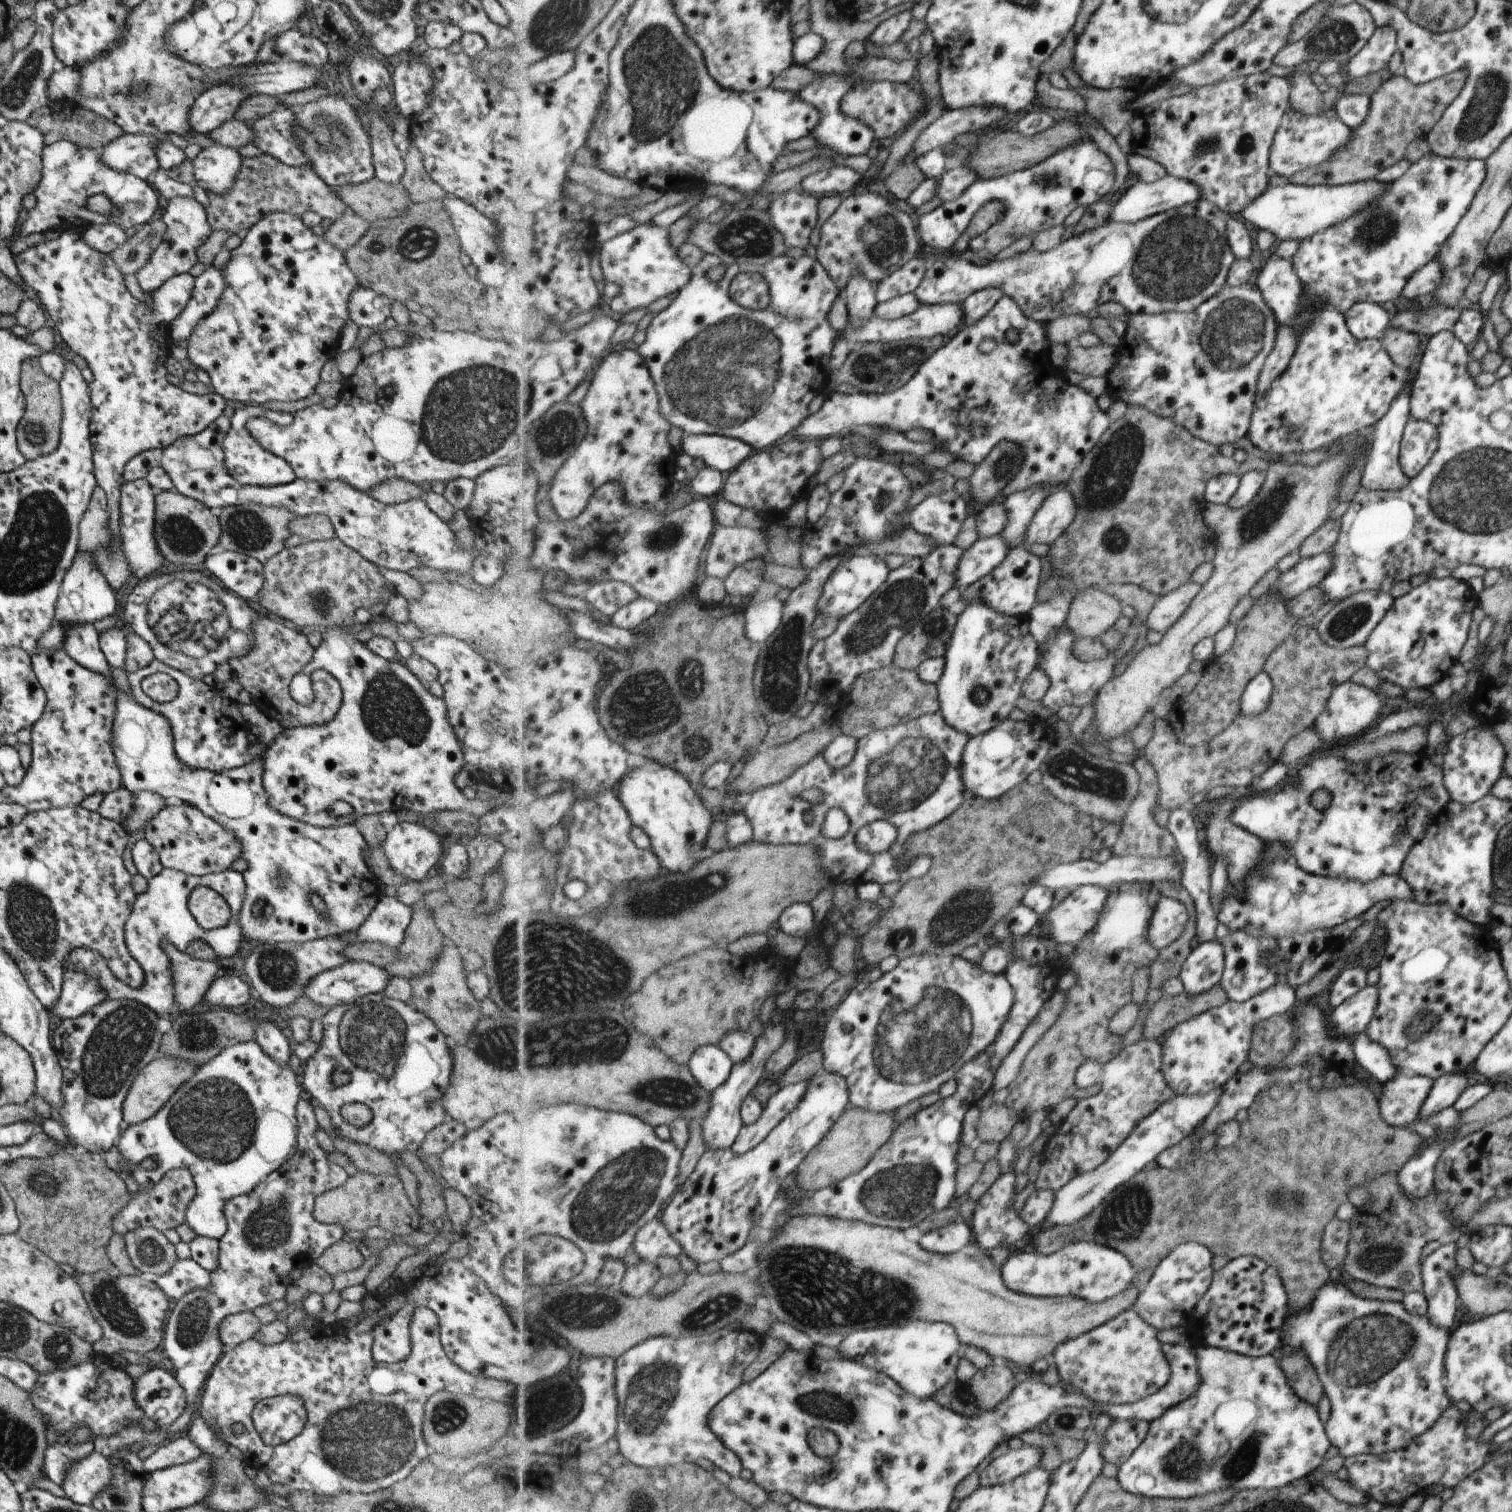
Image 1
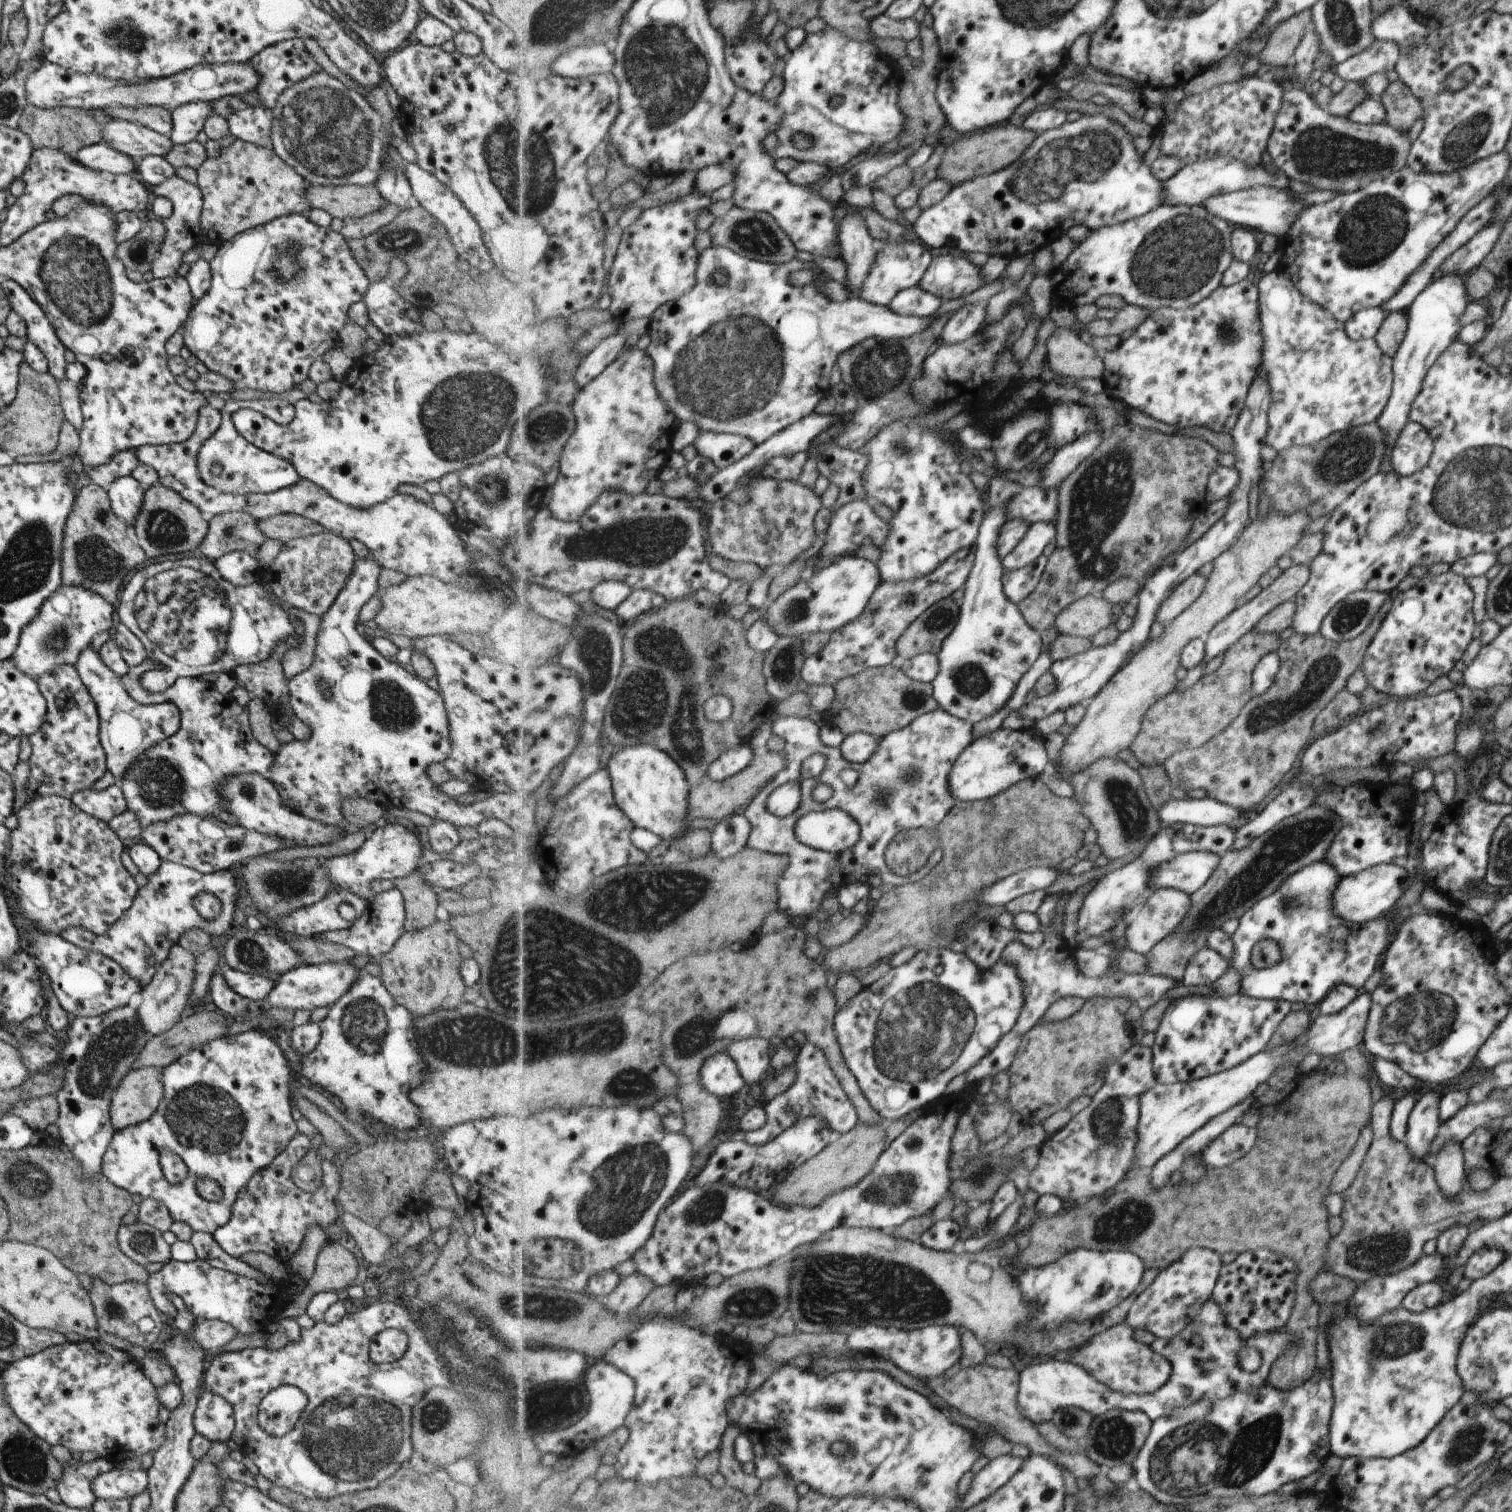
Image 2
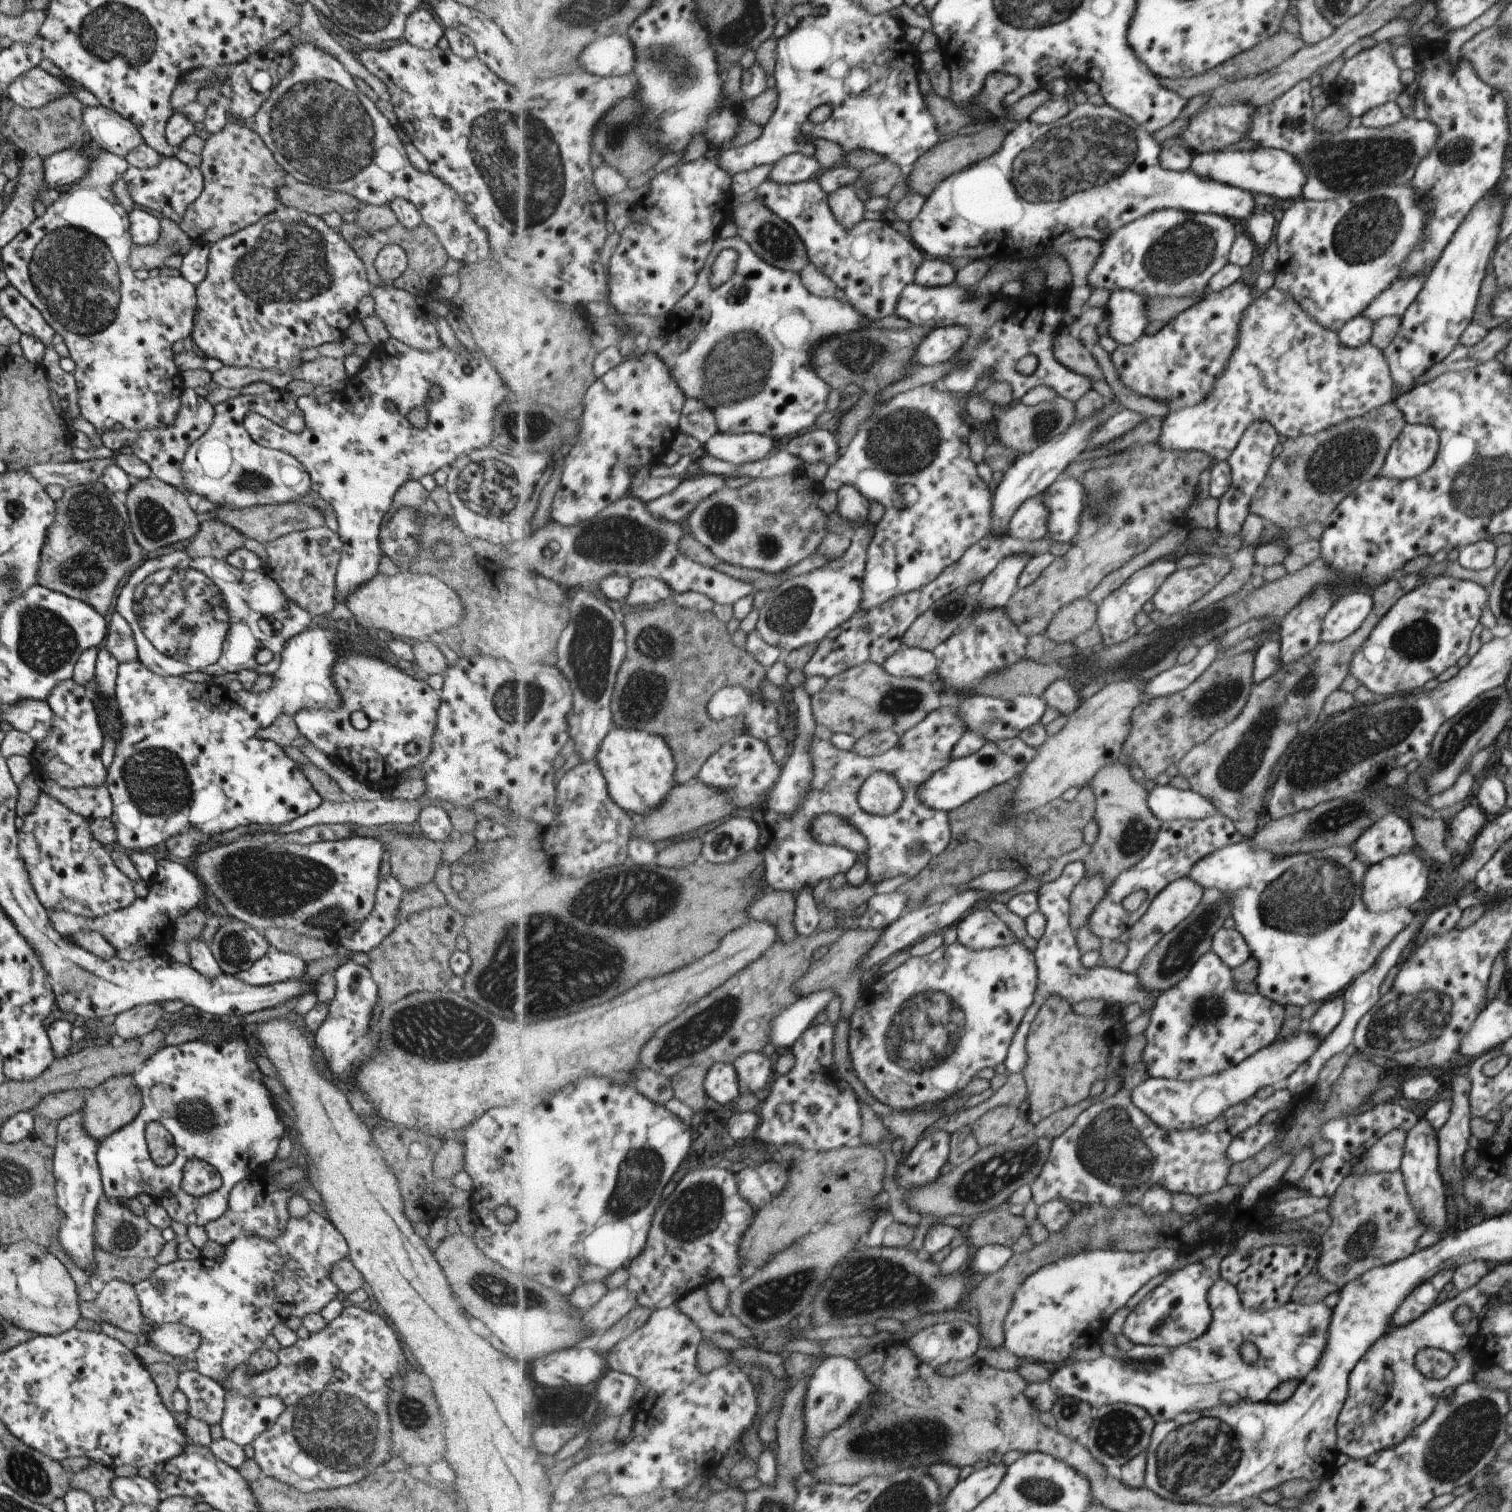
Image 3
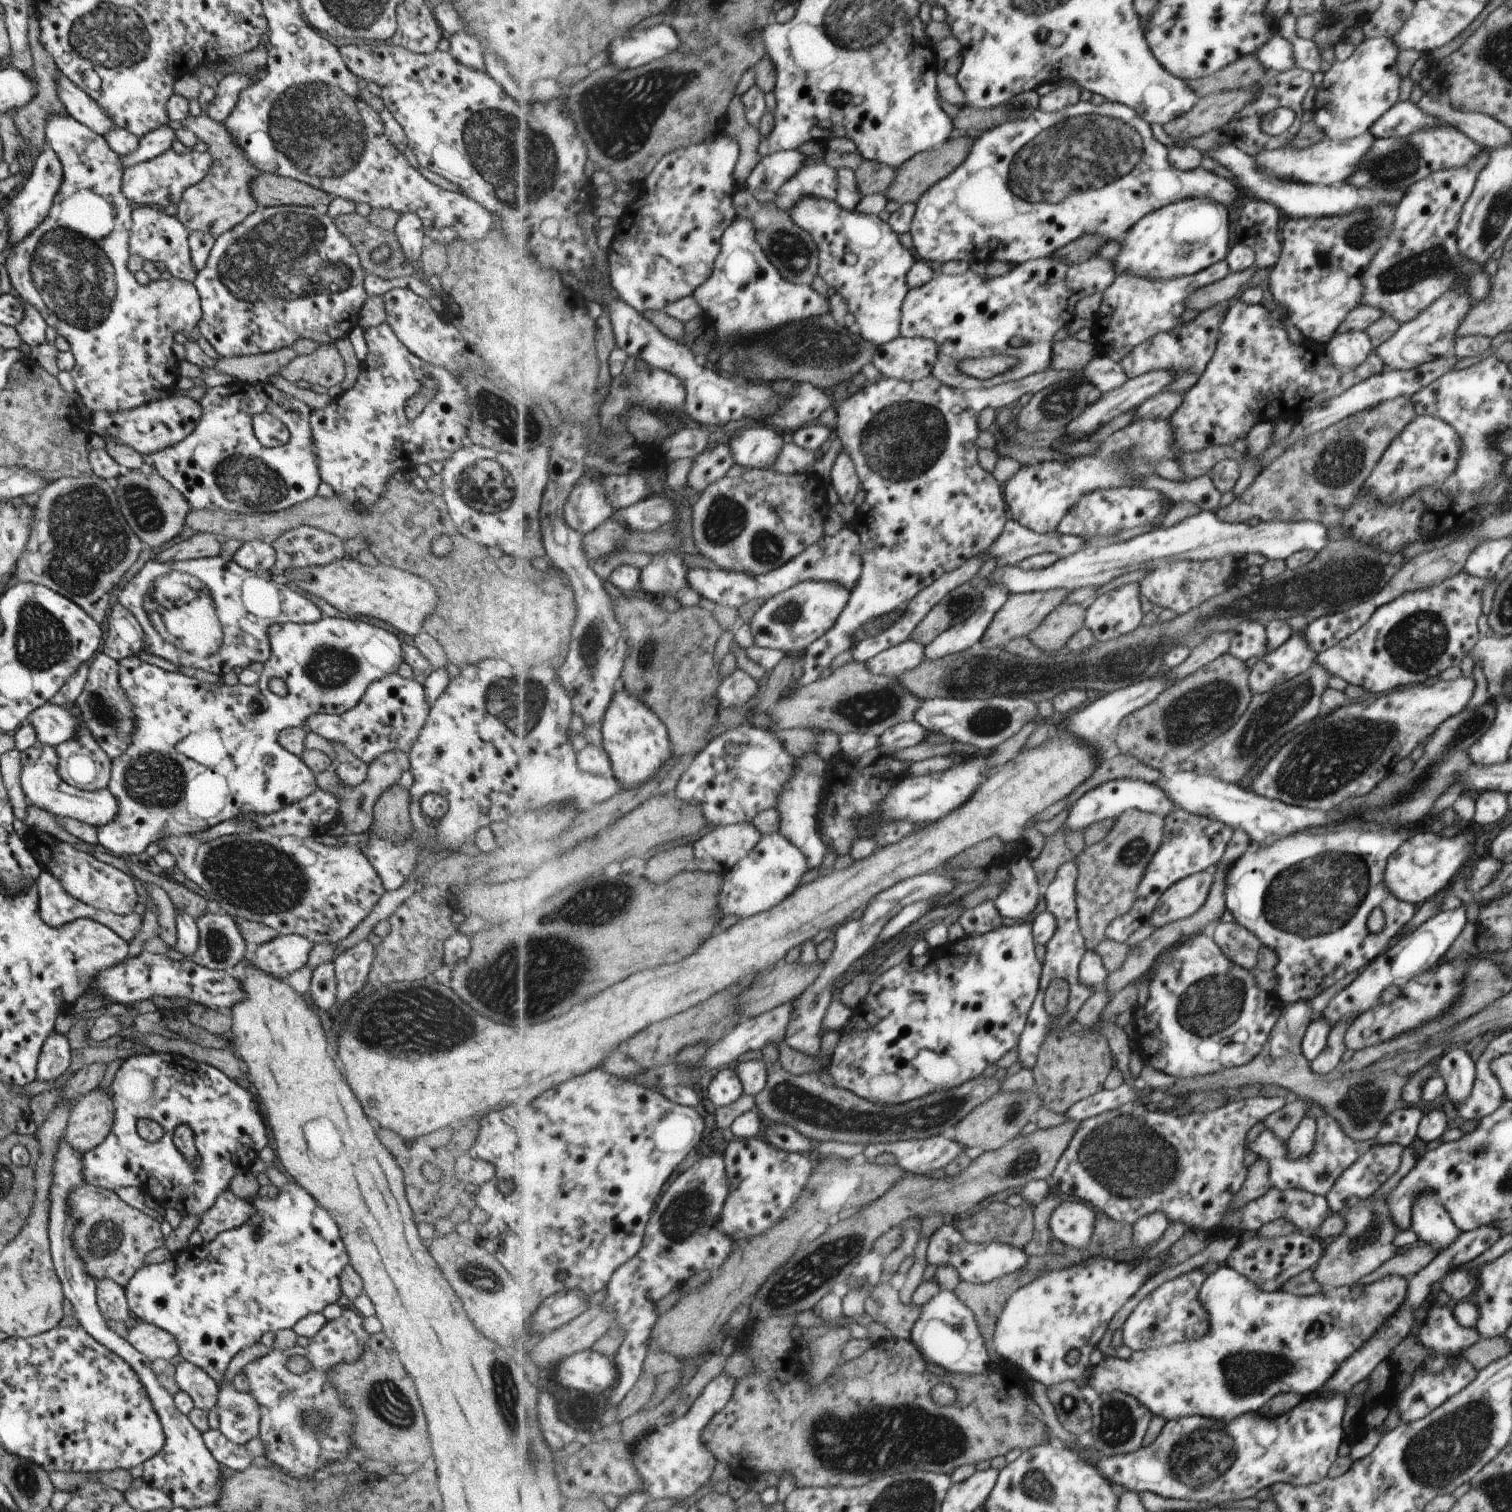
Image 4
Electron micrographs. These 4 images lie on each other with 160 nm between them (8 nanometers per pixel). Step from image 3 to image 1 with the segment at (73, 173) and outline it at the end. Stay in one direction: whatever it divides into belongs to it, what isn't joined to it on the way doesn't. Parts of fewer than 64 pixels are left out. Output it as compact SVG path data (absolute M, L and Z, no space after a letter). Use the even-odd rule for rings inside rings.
M124 133L106 144L100 152L103 164L121 172L128 172L144 181L149 174L158 170L156 147L158 140L166 140L165 135L130 135Z

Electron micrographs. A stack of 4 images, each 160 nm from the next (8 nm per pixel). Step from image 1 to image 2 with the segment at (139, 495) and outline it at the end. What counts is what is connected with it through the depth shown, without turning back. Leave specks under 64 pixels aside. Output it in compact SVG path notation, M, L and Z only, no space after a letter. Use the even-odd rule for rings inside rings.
M131 475L116 478L105 490L111 512L132 530L134 520L140 511L145 488Z

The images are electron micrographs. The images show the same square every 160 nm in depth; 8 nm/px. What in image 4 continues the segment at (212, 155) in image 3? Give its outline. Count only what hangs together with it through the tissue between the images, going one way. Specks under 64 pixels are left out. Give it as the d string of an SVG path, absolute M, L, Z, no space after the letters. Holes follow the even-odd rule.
M188 114L182 123L187 128L185 129L187 132L191 131L207 145L206 151L211 156L211 162L203 178L183 191L180 201L175 206L175 217L188 233L197 231L215 238L231 230L248 214L259 208L250 193L250 185L261 172L245 158L234 136L229 134L223 123L210 119L205 114L196 117Z

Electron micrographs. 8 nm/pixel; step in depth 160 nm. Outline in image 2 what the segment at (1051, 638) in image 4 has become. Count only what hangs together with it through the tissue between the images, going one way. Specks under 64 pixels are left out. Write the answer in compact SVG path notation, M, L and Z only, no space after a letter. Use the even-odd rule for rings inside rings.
M1103 595L1084 596L1060 612L1056 627L1063 635L1093 638L1104 628L1113 625L1114 606Z

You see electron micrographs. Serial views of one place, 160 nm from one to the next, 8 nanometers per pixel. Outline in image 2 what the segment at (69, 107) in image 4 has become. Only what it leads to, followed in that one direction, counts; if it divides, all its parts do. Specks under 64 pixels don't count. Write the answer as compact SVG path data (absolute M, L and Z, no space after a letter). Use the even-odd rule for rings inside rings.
M113 118L102 126L101 142L129 155L133 160L146 156L165 158L174 145L168 136L159 134L142 124Z

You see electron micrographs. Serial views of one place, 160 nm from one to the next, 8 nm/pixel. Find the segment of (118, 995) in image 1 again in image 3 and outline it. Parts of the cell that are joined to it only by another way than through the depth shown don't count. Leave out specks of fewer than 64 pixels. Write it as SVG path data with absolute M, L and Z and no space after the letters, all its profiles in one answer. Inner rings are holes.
M165 859L156 860L156 871L147 881L146 888L145 897L135 897L129 906L96 919L87 919L67 911L49 911L48 919L52 927L64 938L80 931L95 931L114 948L114 956L124 961L165 956L163 948L173 939L177 917L196 907L205 909L204 898L208 893L198 876L189 868Z

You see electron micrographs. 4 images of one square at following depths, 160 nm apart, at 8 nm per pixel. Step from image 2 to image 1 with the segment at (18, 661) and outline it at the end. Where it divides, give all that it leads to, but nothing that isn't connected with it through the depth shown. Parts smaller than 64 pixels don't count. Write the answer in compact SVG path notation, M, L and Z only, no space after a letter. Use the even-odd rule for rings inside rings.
M76 551L67 572L63 576L59 596L55 600L53 608L53 620L49 630L45 630L37 642L35 648L39 650L63 650L63 638L65 638L65 626L73 626L73 622L79 624L92 624L106 616L114 617L115 598L109 584L93 564L94 560L90 552Z

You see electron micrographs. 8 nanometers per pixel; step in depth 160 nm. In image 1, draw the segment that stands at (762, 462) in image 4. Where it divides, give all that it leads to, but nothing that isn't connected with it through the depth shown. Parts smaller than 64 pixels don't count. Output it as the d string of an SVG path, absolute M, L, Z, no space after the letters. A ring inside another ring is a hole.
M685 432L681 450L694 458L702 458L707 467L720 470L724 474L733 472L754 452L745 441L723 434L696 434Z

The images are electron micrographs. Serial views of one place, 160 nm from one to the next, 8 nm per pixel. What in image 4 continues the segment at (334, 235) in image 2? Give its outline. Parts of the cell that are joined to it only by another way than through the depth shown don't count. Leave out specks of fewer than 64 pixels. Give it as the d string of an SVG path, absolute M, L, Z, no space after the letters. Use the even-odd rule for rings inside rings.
M281 205L278 207L260 207L248 214L231 230L214 238L213 246L207 255L205 264L195 273L192 280L200 300L201 316L197 321L198 334L203 336L217 354L226 359L231 357L246 357L264 355L285 347L291 347L296 340L309 339L323 345L331 345L336 340L344 338L353 328L358 326L360 308L367 298L364 291L364 268L359 262L355 249L344 234L341 234L333 224L330 216L324 210L315 207L299 205Z

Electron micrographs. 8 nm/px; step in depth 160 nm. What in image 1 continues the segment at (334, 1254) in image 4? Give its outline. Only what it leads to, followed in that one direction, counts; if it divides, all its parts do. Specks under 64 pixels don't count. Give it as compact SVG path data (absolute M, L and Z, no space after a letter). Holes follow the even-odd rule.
M177 1259L165 1274L157 1276L154 1284L159 1286L167 1300L171 1298L177 1301L189 1290L205 1290L209 1282L209 1272L203 1270L199 1264L190 1259ZM293 1394L261 1400L253 1406L251 1412L255 1432L270 1446L278 1446L298 1436L306 1420L303 1400Z

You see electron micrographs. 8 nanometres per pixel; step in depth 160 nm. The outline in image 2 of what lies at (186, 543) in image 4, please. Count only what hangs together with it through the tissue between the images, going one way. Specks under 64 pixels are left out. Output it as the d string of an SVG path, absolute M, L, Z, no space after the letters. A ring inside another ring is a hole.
M229 511L208 520L207 532L198 548L203 557L211 560L233 551L241 551L254 558L266 539L253 515L245 511Z

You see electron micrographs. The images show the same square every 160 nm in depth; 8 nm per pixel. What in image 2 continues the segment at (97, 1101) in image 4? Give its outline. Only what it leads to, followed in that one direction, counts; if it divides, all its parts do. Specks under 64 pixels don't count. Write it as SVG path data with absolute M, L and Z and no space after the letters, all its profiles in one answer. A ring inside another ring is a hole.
M131 1069L120 1080L108 1106L112 1127L119 1130L147 1120L155 1112L162 1090L161 1069Z

